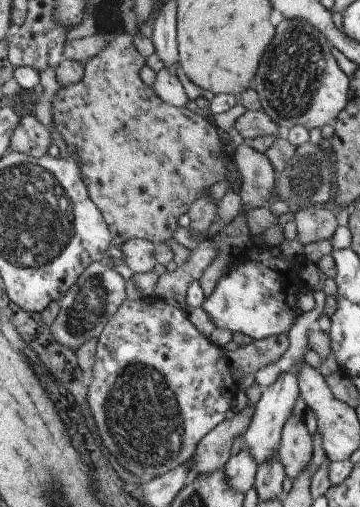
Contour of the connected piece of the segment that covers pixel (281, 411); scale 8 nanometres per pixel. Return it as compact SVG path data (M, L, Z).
M303 354L303 358L291 370L281 373L273 384L262 390L260 401L256 404L256 413L253 415L253 422L251 422L249 430L244 434L246 447L251 450L251 454L255 456L255 460L257 460L259 465L269 462L275 456L279 456L285 424L293 416L295 404L300 401L300 376L301 370L305 366L307 364L304 361Z

